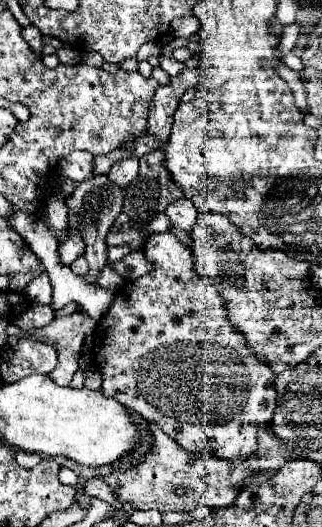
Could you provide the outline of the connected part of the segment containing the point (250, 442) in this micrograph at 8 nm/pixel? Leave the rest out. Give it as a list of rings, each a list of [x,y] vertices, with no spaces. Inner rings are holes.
[[[161,232],[161,234],[153,234],[147,238],[145,248],[143,248],[145,256],[149,256],[149,260],[155,262],[155,270],[145,274],[143,278],[137,278],[129,284],[125,284],[123,288],[119,288],[111,308],[103,314],[103,318],[99,320],[99,326],[93,332],[93,348],[95,348],[95,358],[93,358],[93,366],[101,372],[103,378],[103,394],[107,398],[115,398],[117,402],[121,402],[125,408],[133,410],[135,414],[139,414],[143,420],[155,424],[159,430],[163,430],[169,438],[173,438],[181,448],[185,448],[191,454],[215,454],[221,460],[245,460],[249,456],[253,456],[257,452],[257,432],[265,430],[271,424],[273,412],[275,412],[275,400],[277,400],[277,392],[275,392],[275,374],[273,370],[263,364],[255,352],[247,346],[245,336],[239,334],[239,330],[229,322],[227,316],[227,308],[225,308],[225,298],[219,294],[217,284],[207,282],[197,270],[195,270],[195,262],[191,256],[191,248],[183,246],[173,232]]]

